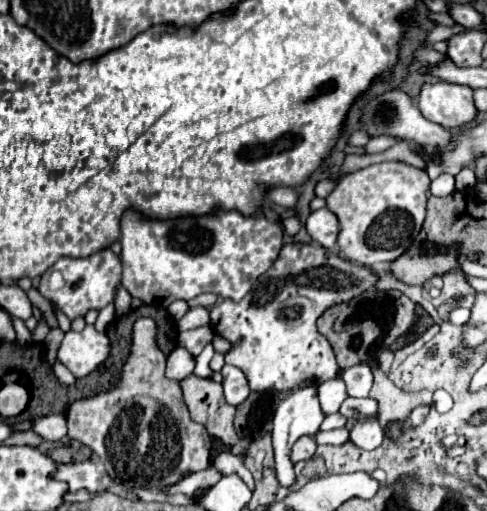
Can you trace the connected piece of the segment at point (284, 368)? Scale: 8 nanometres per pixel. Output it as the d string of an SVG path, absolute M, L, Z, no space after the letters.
M288 243L268 273L260 275L242 301L224 299L210 311L212 329L232 343L226 363L242 369L252 391L288 391L304 381L328 381L338 373L334 351L320 339L316 321L324 309L352 301L376 287L378 275L320 245Z

